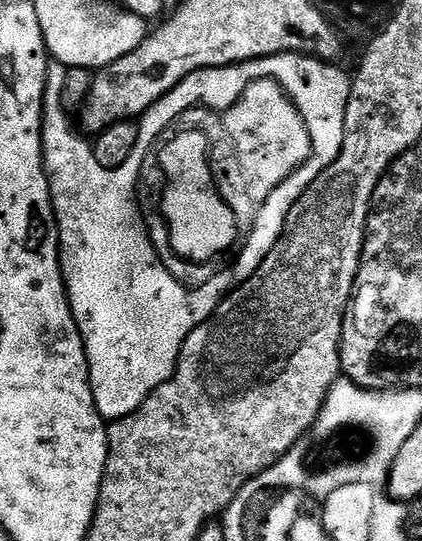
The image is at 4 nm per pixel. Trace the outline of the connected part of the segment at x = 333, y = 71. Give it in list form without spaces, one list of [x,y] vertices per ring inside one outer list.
[[[276,53],[273,57],[268,57],[268,63],[270,63],[270,73],[264,73],[264,75],[274,75],[286,83],[286,87],[290,89],[290,99],[292,99],[298,115],[304,117],[308,128],[308,137],[312,137],[316,141],[316,147],[312,147],[314,149],[312,161],[308,161],[300,171],[286,173],[278,181],[278,185],[274,187],[272,197],[268,201],[268,207],[264,209],[264,213],[258,221],[256,233],[276,233],[276,229],[285,229],[288,213],[291,212],[293,205],[318,179],[319,173],[338,159],[340,152],[343,151],[347,103],[352,89],[348,73],[344,74],[342,70],[336,69],[340,67],[332,63],[325,63],[318,57],[298,53]]]

